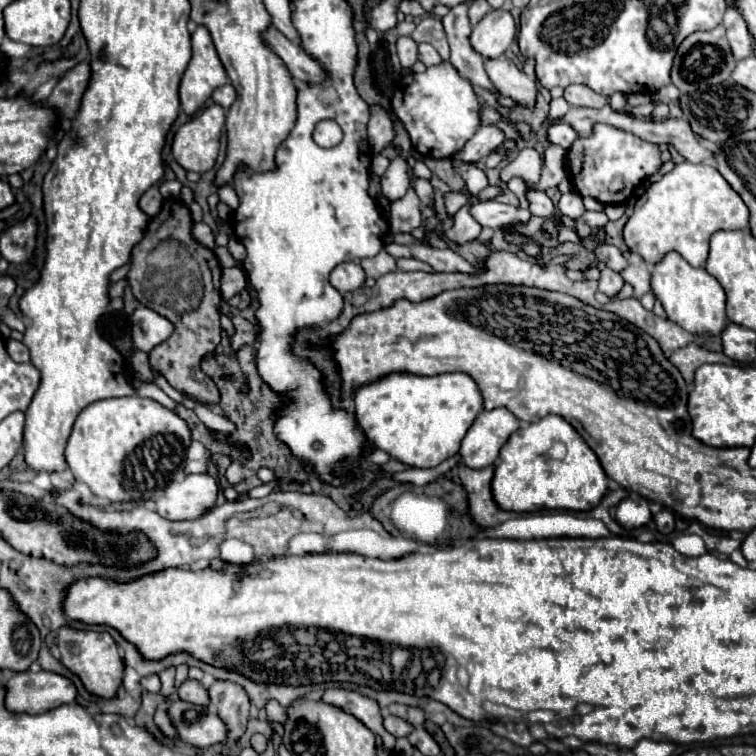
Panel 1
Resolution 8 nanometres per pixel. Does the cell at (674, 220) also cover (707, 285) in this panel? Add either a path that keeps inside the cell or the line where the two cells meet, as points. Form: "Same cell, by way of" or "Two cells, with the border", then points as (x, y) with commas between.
Two cells, with the border (652, 267), (662, 262), (663, 258), (671, 252), (679, 253), (695, 268), (705, 267)

